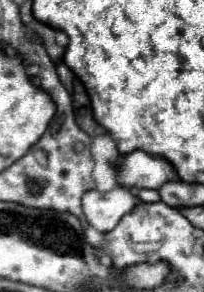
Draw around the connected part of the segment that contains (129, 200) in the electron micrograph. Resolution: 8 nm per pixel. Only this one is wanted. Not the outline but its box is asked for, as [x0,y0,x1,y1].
[83,187,141,233]

